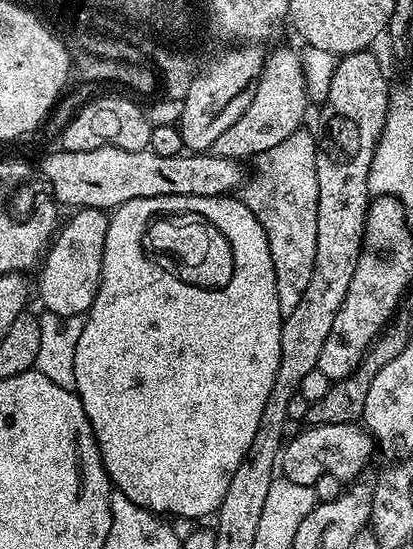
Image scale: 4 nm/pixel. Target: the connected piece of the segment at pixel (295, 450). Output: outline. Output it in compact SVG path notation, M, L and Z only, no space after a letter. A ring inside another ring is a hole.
M358 422L320 423L306 428L300 435L292 434L283 444L278 466L282 478L297 481L297 485L314 487L317 477L332 475L344 481L360 478L363 466L371 459L373 440ZM292 438L292 439L291 439Z

